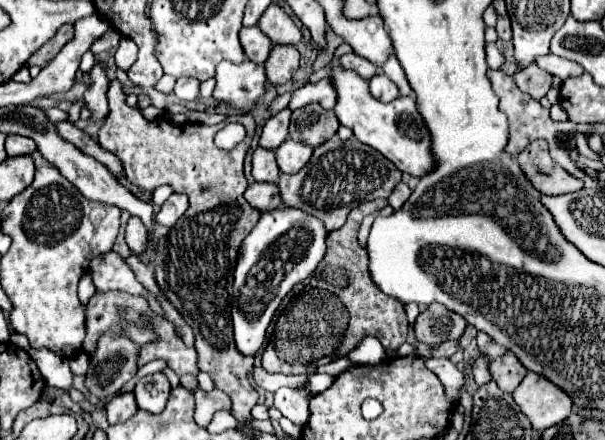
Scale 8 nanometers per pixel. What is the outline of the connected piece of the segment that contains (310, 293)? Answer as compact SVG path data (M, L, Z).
M385 198L363 202L363 206L351 210L341 230L329 232L325 258L319 262L317 270L303 284L303 288L299 288L299 292L293 290L279 308L273 336L261 356L261 364L267 372L311 374L315 372L315 362L325 356L331 356L331 360L335 356L347 356L365 336L375 336L387 350L397 350L407 340L409 322L405 316L405 306L377 290L369 276L367 250L357 242L357 232L363 218L385 206Z

